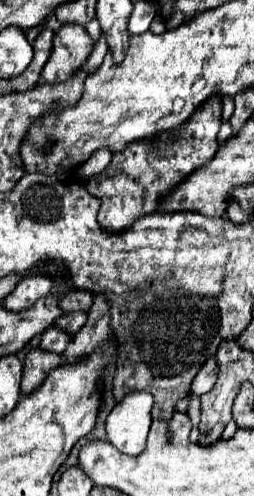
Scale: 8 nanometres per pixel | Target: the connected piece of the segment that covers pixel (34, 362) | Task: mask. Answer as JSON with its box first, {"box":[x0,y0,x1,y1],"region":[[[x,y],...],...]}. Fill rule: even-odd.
{"box":[22,349,62,395],"region":[[[32,349],[28,351],[26,355],[26,361],[24,361],[24,377],[22,377],[22,395],[30,395],[32,391],[36,391],[48,371],[56,369],[62,365],[62,359],[60,355],[56,353],[50,353],[50,351],[40,351],[40,349]]]}

